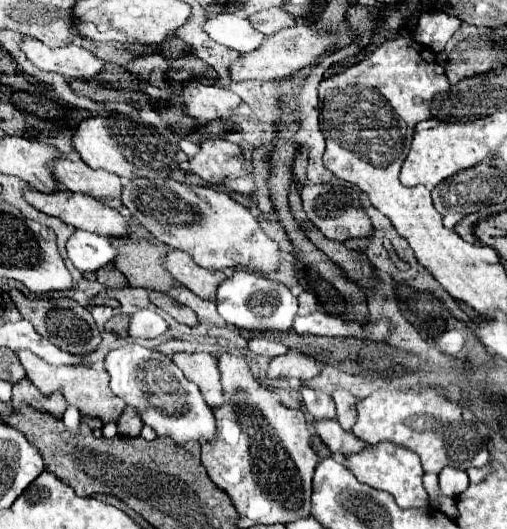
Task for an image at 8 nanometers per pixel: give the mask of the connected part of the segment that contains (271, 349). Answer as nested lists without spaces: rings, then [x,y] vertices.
[[[252,338],[248,342],[248,348],[258,354],[258,356],[268,356],[268,358],[276,358],[276,356],[284,356],[288,352],[288,348],[278,342],[278,340],[270,340],[270,338]]]

